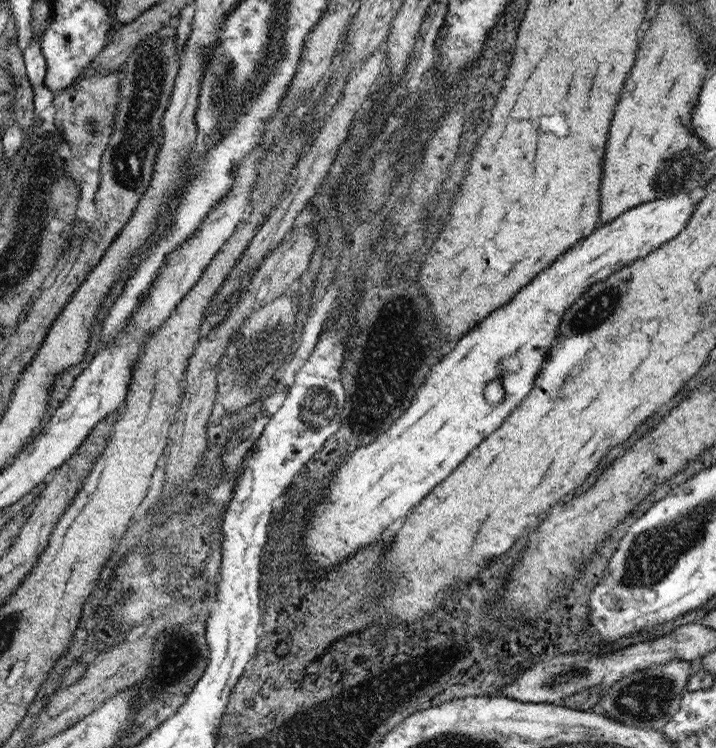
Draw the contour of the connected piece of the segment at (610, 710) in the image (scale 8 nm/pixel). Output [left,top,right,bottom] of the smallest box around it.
[600,661,692,731]

